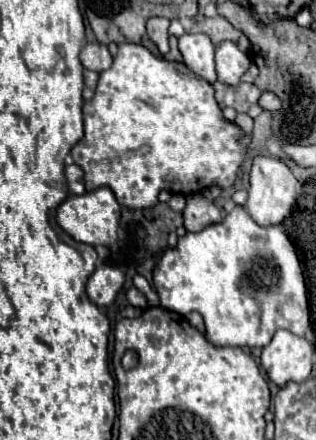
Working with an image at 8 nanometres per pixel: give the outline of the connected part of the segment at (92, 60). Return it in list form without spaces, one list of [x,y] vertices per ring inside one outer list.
[[[87,43],[81,51],[81,65],[89,71],[95,71],[95,73],[107,71],[107,67],[111,67],[109,49],[99,43]]]

